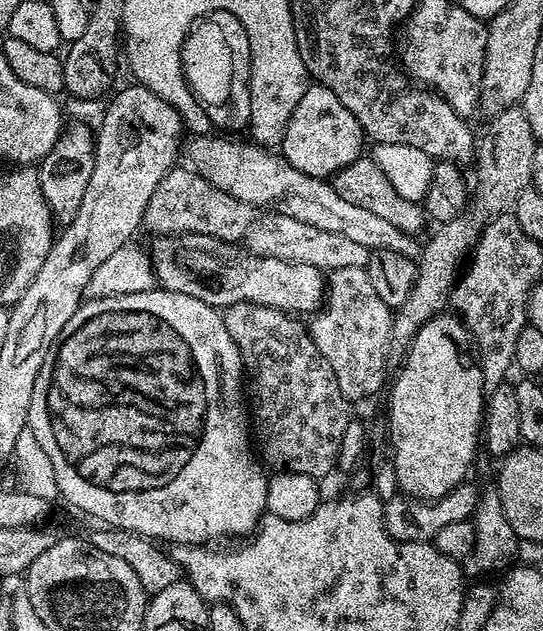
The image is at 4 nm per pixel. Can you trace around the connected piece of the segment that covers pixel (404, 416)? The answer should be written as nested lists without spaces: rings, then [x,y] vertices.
[[[442,314],[440,316],[432,316],[421,329],[413,336],[413,341],[409,343],[409,347],[404,349],[403,356],[405,361],[401,364],[401,369],[397,372],[397,377],[392,377],[389,392],[389,440],[393,443],[393,457],[391,463],[395,474],[397,475],[397,486],[402,492],[406,492],[408,496],[414,496],[420,500],[437,500],[440,496],[446,496],[451,490],[455,490],[455,486],[466,483],[469,467],[473,464],[473,459],[477,456],[477,448],[479,452],[479,441],[483,436],[483,413],[485,411],[485,401],[487,399],[487,387],[485,388],[485,380],[481,377],[481,368],[477,365],[477,360],[473,357],[475,353],[475,345],[473,337],[469,334],[469,329],[465,326],[465,321],[453,314]]]

